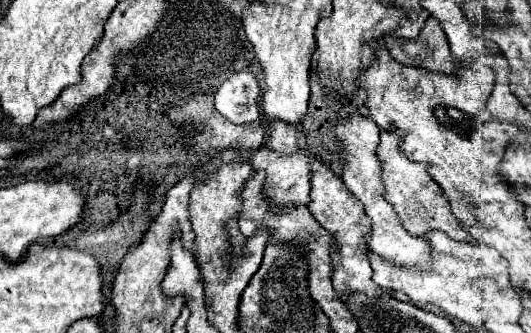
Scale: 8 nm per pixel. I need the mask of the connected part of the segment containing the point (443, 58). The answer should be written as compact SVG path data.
M435 17L425 21L421 33L415 39L397 39L393 35L385 35L383 43L399 63L411 67L421 67L443 75L459 75L459 69L467 67L451 55L447 35Z

